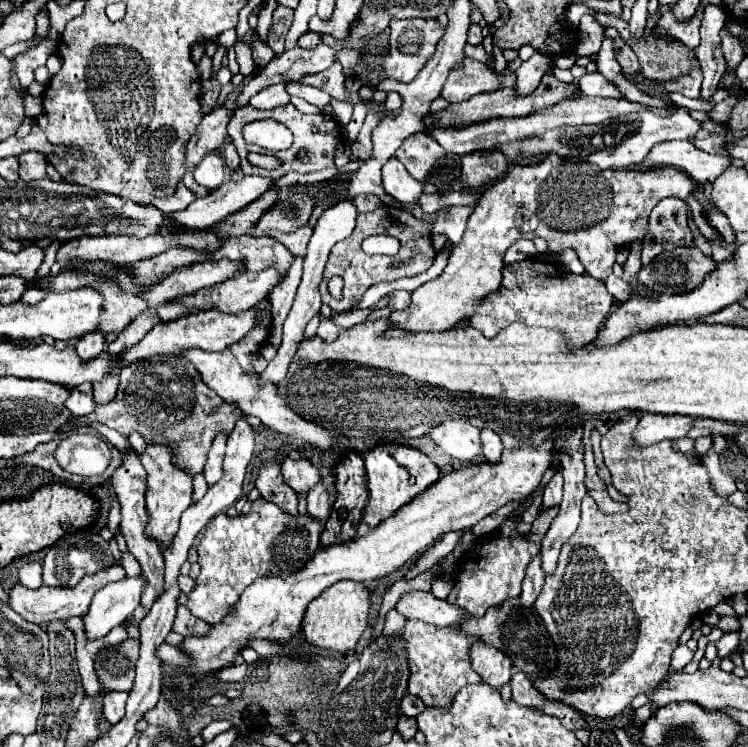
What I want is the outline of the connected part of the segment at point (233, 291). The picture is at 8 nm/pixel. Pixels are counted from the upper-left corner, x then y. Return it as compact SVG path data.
M264 268L262 272L252 272L252 274L240 274L236 280L230 280L230 282L224 282L216 288L212 288L210 292L198 292L198 296L188 296L186 300L178 302L178 304L172 304L172 306L164 306L164 308L158 308L158 314L162 318L162 322L166 320L176 320L182 316L184 308L186 306L196 306L196 308L216 308L216 310L222 310L222 312L230 312L230 314L236 314L240 310L248 310L252 306L256 306L260 300L268 298L268 294L286 278L286 274L278 272L276 268Z

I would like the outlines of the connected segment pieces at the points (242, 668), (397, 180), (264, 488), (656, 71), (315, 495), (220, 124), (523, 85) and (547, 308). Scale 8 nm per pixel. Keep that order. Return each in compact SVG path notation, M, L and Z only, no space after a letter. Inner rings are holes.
M240 664L240 666L228 666L228 668L220 670L220 672L216 674L216 678L218 678L218 682L240 682L240 680L246 678L248 670L250 670L250 668L248 668L246 664Z
M390 158L382 168L382 184L392 198L406 204L408 208L416 206L424 194L424 184L414 180L398 158Z
M268 464L260 470L258 480L256 480L256 488L264 500L278 504L278 508L282 508L282 512L298 514L298 498L288 488L288 484L282 480L278 464Z
M598 14L596 20L602 26L612 26L620 32L622 40L636 52L640 66L642 66L642 74L648 80L658 80L658 82L666 82L666 80L674 80L682 74L688 72L688 68L698 66L698 60L694 56L694 50L686 48L682 42L662 42L656 40L654 34L644 36L642 40L634 40L630 36L628 24L618 18L618 16L606 16L606 14Z
M318 482L310 492L308 492L308 514L314 516L316 520L324 522L330 514L330 500L328 500L328 490L322 482Z
M224 104L212 110L202 118L202 124L196 128L196 134L190 138L186 146L186 166L192 168L200 164L200 160L226 142L226 126L232 118L232 110Z
M536 52L530 60L522 62L522 66L516 70L516 84L514 90L520 96L528 96L530 92L534 92L548 68L548 62L552 58L550 56L542 56L542 52Z
M530 258L514 264L506 264L502 268L502 286L498 292L488 294L482 304L478 306L476 314L468 318L460 326L470 326L480 330L486 338L492 338L502 328L510 326L512 322L522 322L530 326L546 326L558 328L566 332L566 340L570 348L588 346L596 340L602 324L612 312L614 296L606 290L604 282L594 280L588 272L572 274L560 266L554 266L546 260Z

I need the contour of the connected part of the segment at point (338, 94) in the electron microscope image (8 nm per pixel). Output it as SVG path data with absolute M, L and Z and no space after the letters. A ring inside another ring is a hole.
M336 62L330 70L324 70L324 72L318 72L318 74L310 74L306 78L302 78L300 82L306 82L310 86L318 86L320 90L328 92L330 96L338 98L338 100L346 100L350 104L356 104L358 102L358 94L346 94L344 92L344 72L340 72L340 64Z

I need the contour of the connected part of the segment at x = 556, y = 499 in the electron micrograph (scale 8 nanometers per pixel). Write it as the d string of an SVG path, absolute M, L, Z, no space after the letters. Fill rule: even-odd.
M556 472L556 476L544 488L544 502L542 502L544 510L550 510L562 502L562 484L564 484L562 476L560 472Z

